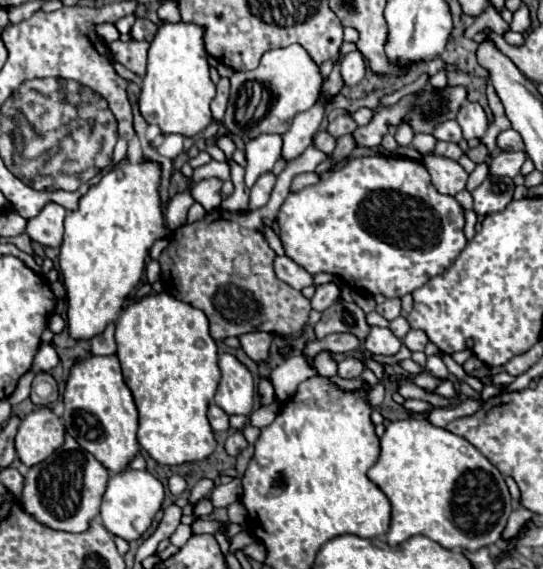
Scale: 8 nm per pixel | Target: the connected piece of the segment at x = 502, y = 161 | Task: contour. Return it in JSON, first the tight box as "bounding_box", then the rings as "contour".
{"bounding_box":[491,151,527,175],"contour":[[[513,151],[513,153],[499,153],[497,157],[491,159],[491,173],[493,175],[519,175],[519,169],[527,155],[523,151]]]}

